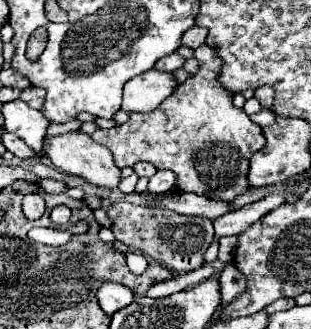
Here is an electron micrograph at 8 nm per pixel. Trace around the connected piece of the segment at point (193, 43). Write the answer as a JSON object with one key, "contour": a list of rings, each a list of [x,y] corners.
{"contour":[[[193,26],[193,28],[189,28],[185,34],[183,34],[183,38],[181,38],[181,42],[183,42],[183,46],[189,46],[189,48],[199,48],[203,42],[205,42],[205,36],[207,36],[207,30],[205,28],[199,28],[199,26]]]}

